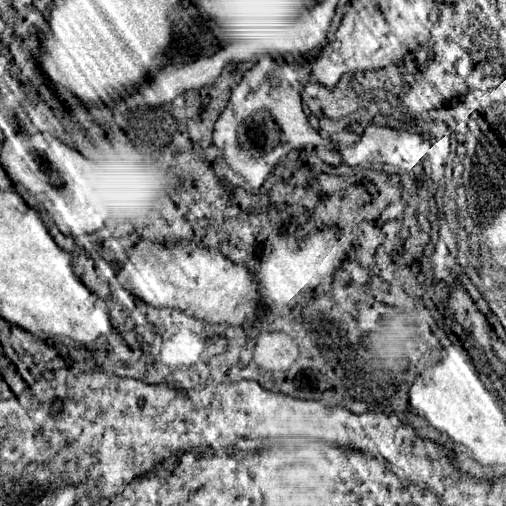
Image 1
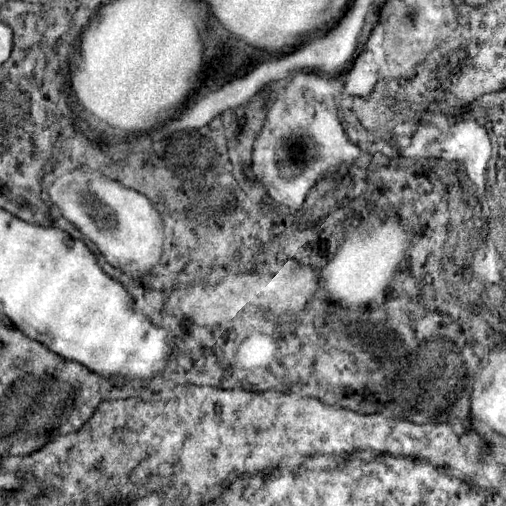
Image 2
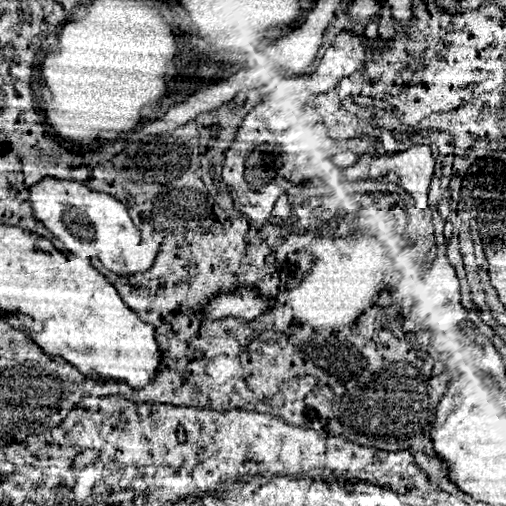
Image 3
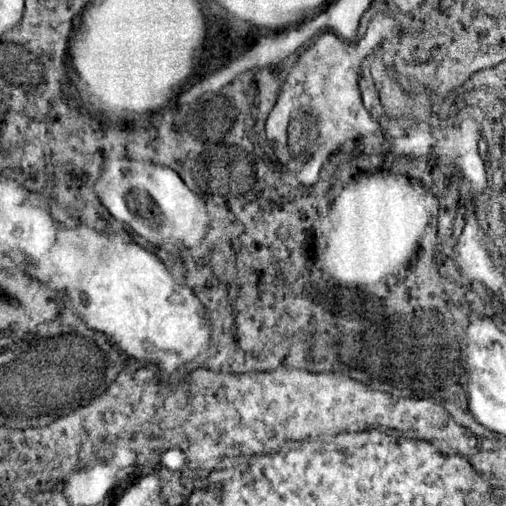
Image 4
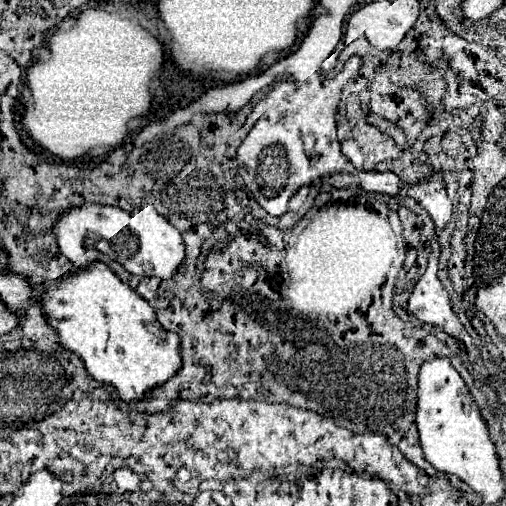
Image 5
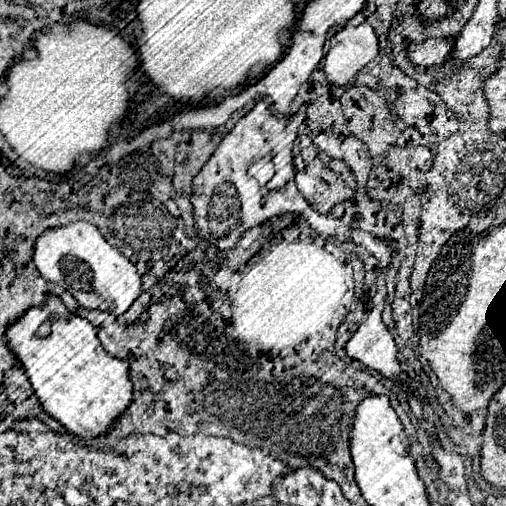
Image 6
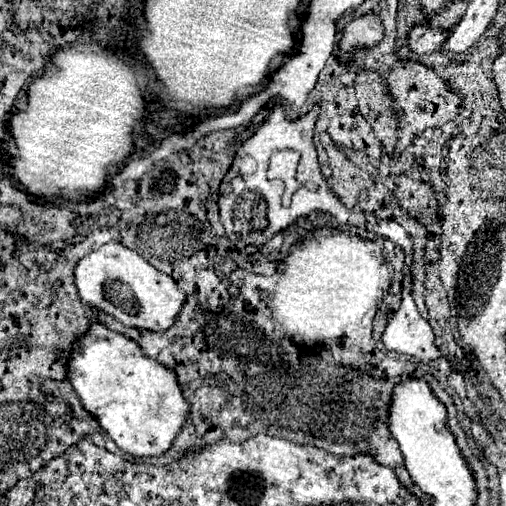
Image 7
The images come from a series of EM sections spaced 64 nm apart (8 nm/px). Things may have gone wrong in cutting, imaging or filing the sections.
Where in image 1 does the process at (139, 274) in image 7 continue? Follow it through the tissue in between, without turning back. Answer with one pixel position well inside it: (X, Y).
(75, 191)

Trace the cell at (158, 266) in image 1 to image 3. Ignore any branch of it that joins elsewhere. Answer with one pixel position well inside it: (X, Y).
(245, 304)

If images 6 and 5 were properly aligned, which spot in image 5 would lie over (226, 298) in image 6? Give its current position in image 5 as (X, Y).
(278, 265)

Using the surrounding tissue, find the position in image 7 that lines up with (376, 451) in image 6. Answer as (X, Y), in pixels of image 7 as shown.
(426, 435)

